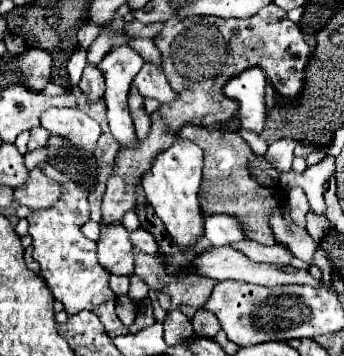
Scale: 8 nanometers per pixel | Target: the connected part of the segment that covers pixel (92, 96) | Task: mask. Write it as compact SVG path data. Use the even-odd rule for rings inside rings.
M86 66L82 80L78 82L78 88L84 96L88 96L90 102L96 102L104 94L104 78L102 72L96 66Z

